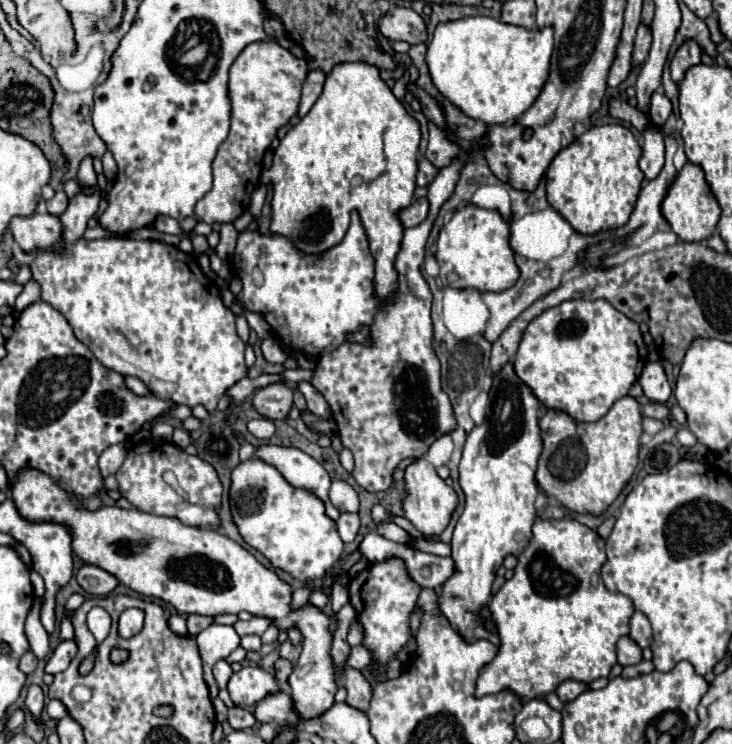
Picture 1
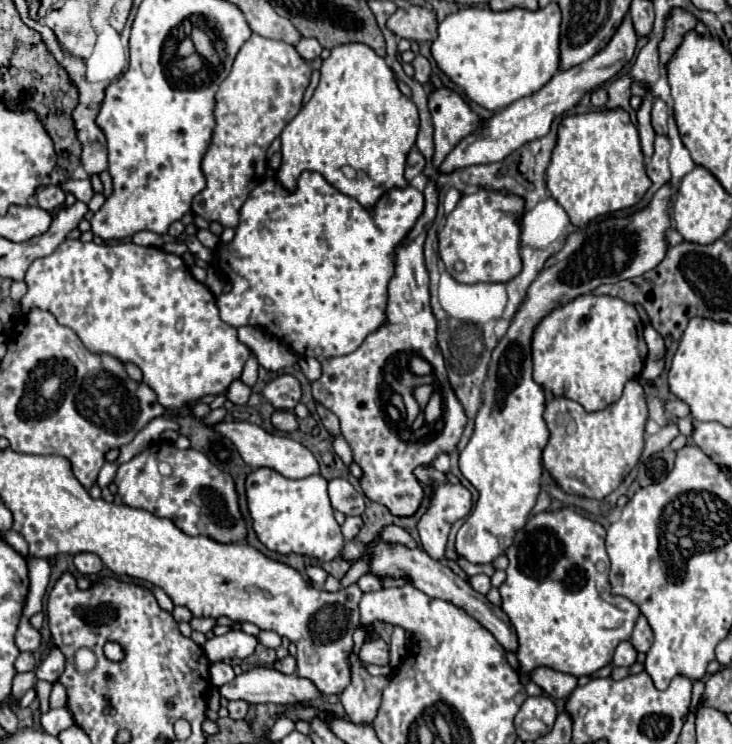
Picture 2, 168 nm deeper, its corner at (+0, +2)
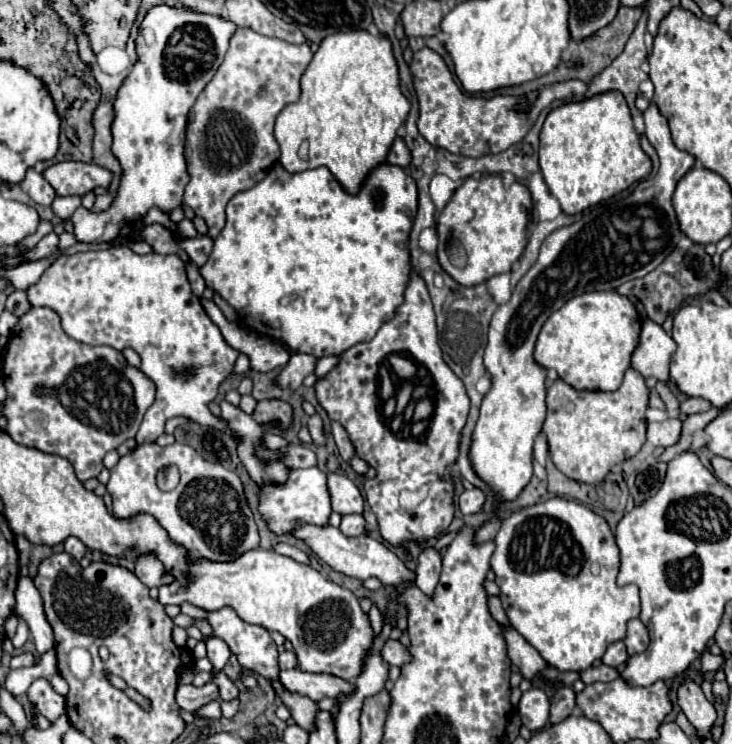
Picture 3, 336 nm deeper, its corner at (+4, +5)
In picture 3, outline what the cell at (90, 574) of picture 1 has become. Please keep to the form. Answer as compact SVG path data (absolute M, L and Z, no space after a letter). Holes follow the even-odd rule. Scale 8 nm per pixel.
M67 537L63 545L65 545L65 551L67 551L71 557L75 557L77 561L83 559L83 555L85 555L85 545L83 545L77 537Z

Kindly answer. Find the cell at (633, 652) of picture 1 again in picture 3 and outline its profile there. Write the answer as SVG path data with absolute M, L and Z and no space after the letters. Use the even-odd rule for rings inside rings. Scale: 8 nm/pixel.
M615 641L607 647L603 659L601 659L605 665L609 667L619 667L627 661L627 651L625 651L625 643L623 641Z

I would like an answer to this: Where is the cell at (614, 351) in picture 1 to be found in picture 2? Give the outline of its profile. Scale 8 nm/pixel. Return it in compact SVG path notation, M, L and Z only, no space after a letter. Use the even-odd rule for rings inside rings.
M593 294L581 295L551 310L537 324L531 338L531 358L533 358L533 378L537 384L541 384L543 390L549 390L555 398L557 396L571 398L579 402L587 412L605 410L607 406L619 400L625 384L629 380L639 378L643 372L643 366L647 360L643 324L637 310L631 304L625 304L621 298L593 296Z

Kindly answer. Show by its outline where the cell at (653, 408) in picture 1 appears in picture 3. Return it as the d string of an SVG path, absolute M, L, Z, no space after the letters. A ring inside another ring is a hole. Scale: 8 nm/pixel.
M695 397L695 399L687 399L681 403L681 411L691 415L691 413L703 413L703 411L709 411L711 409L711 403L707 403L707 399L701 399L701 397Z

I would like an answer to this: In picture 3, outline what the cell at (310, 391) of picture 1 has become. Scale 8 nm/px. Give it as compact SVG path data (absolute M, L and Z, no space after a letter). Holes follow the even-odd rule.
M331 423L331 431L333 431L333 439L335 439L337 447L339 447L339 453L341 453L343 461L349 463L355 457L355 449L353 449L353 443L351 443L347 431L339 423Z

